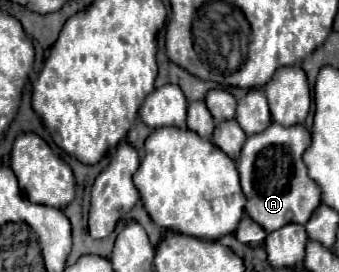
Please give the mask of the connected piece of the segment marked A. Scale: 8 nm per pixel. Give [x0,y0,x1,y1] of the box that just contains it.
[237,122,321,232]

